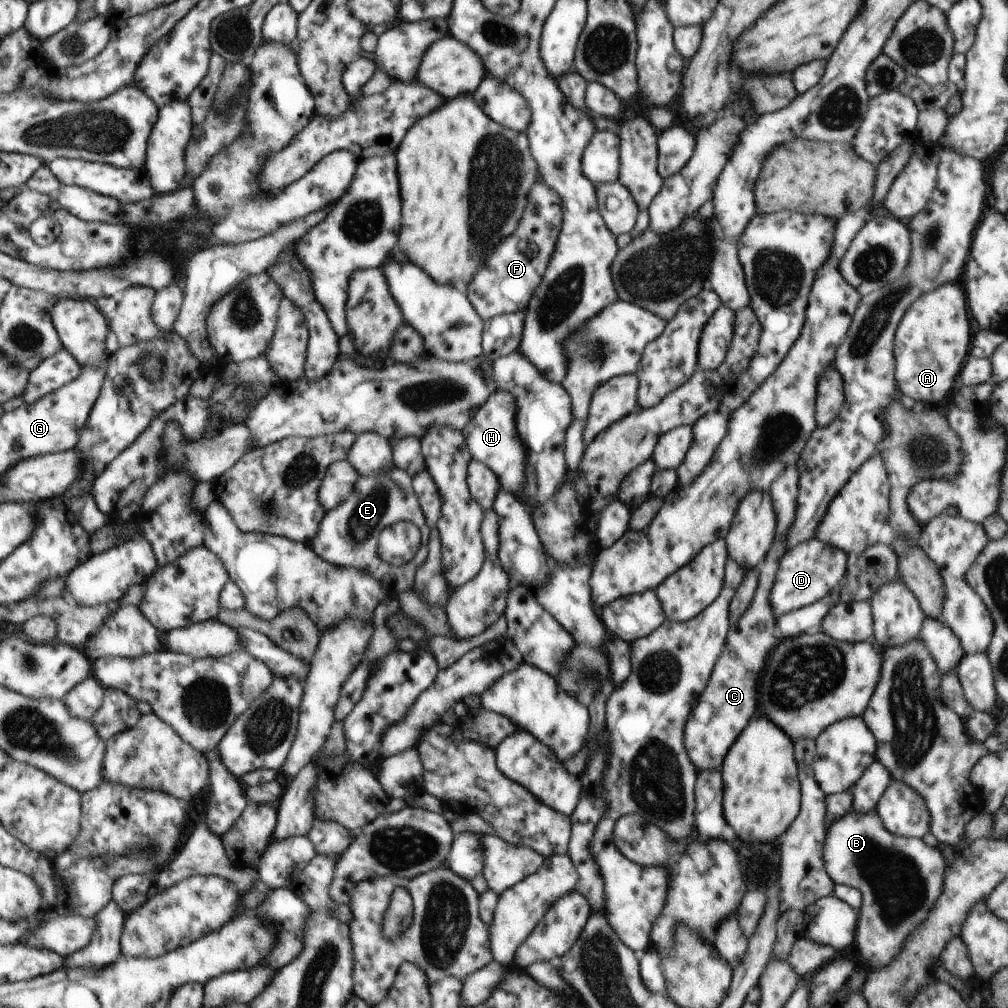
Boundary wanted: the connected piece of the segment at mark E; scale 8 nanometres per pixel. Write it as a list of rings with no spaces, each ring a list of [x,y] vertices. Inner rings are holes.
[[[398,467],[377,477],[360,476],[351,492],[350,498],[336,508],[325,511],[319,524],[319,531],[309,542],[312,550],[340,568],[355,568],[372,575],[384,588],[385,592],[398,595],[412,590],[417,570],[425,563],[429,553],[431,528],[427,525],[420,503],[416,498],[412,477]],[[400,521],[415,524],[421,532],[421,545],[418,556],[402,565],[394,565],[379,557],[377,548],[380,533],[391,524]]]

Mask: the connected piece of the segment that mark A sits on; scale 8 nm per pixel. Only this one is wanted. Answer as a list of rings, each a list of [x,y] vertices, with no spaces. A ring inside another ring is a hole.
[[[942,285],[917,298],[895,332],[893,353],[898,392],[928,404],[942,402],[963,370],[975,330],[962,286]]]

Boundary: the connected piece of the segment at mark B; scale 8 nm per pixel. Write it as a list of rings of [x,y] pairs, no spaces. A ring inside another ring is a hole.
[[[877,809],[863,813],[847,812],[846,815],[830,823],[824,840],[823,861],[828,876],[835,884],[851,885],[859,889],[863,896],[858,910],[856,944],[864,960],[874,968],[886,966],[902,948],[904,938],[916,930],[928,913],[943,889],[945,858],[942,851],[929,846],[921,837],[901,837],[891,833],[882,822]]]

